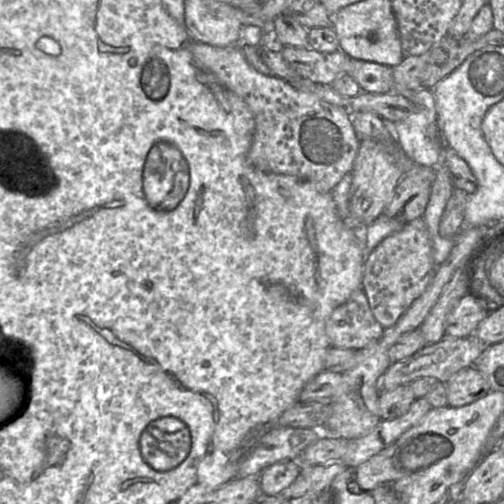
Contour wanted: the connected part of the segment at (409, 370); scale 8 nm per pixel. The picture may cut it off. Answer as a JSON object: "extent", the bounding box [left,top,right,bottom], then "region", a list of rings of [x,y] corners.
{"extent":[378,336,489,394],"region":[[[444,336],[440,341],[426,345],[404,360],[392,362],[391,366],[378,380],[379,394],[400,385],[409,385],[412,381],[423,377],[434,377],[442,383],[446,383],[461,369],[473,366],[486,346],[489,345],[485,345],[475,336],[463,338]]]}

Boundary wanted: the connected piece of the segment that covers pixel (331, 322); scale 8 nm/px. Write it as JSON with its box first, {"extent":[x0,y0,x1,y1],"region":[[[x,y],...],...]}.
{"extent":[326,287,384,350],"region":[[[362,287],[334,309],[326,321],[331,347],[360,350],[379,339],[384,331],[375,319]]]}

